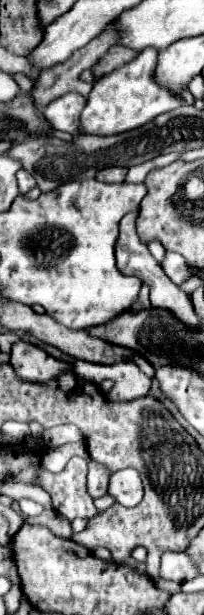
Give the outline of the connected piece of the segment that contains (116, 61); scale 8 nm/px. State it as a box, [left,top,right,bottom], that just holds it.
[92,46,138,78]

